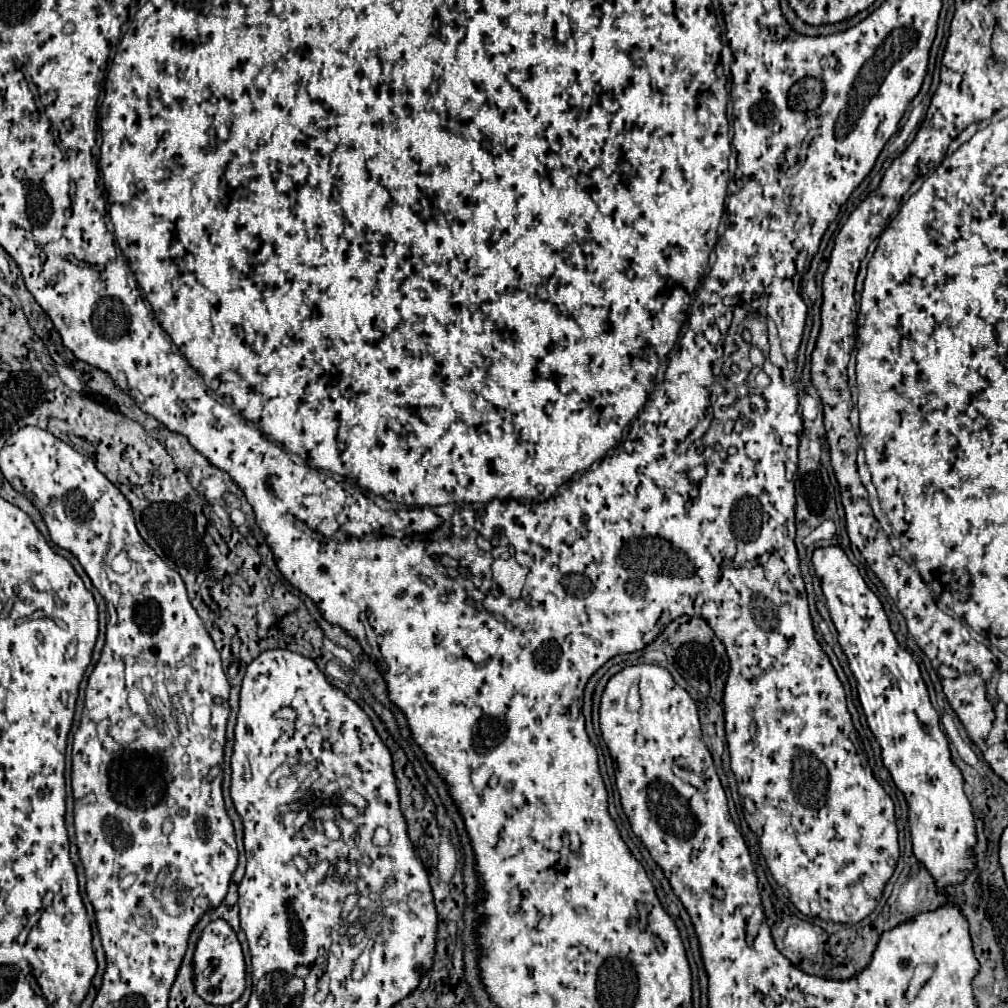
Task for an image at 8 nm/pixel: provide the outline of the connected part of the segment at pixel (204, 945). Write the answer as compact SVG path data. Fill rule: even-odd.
M222 918L210 922L202 932L202 938L198 940L194 952L194 984L198 996L204 1002L220 1004L220 1006L236 1002L246 988L246 966L244 966L240 942L234 930Z

